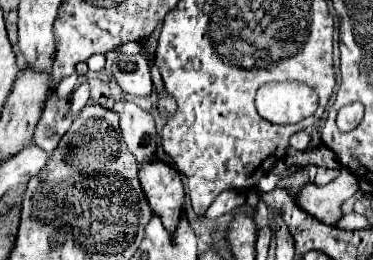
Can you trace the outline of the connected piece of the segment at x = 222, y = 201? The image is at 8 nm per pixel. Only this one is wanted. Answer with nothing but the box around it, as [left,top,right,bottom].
[205,190,246,218]

